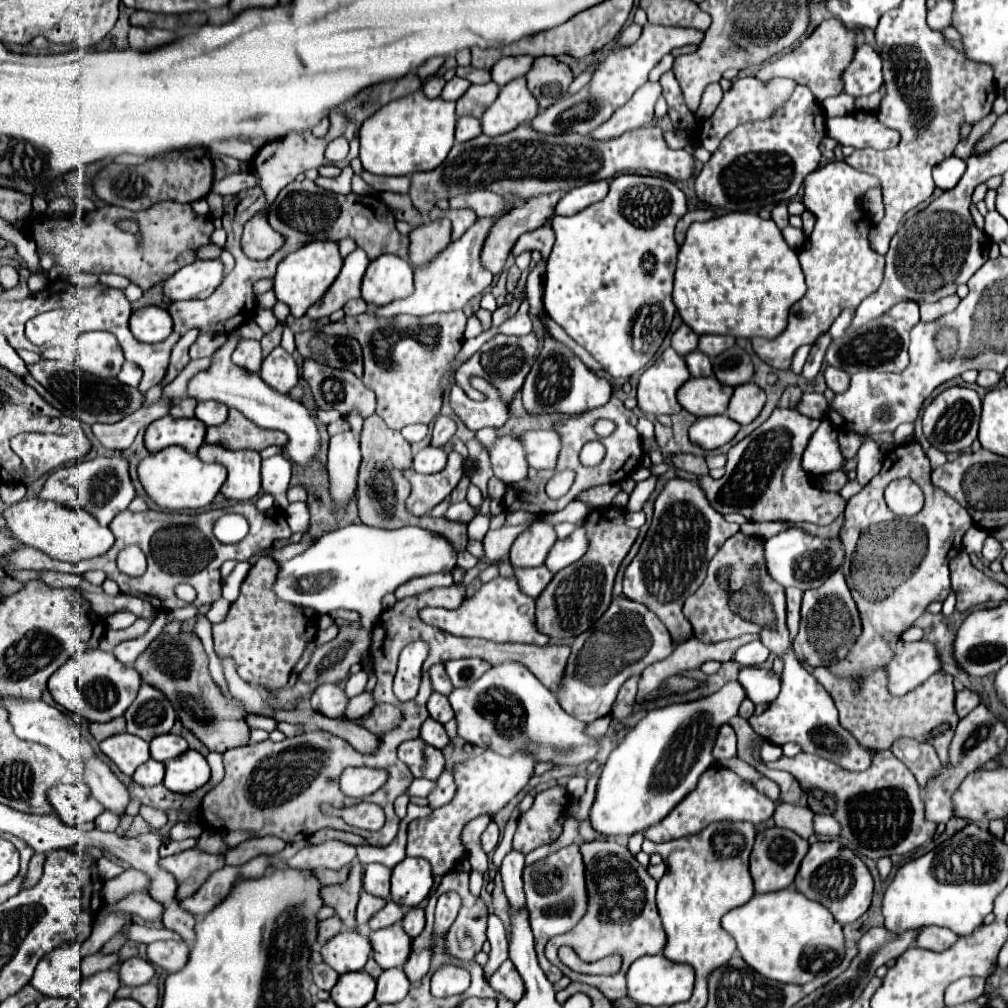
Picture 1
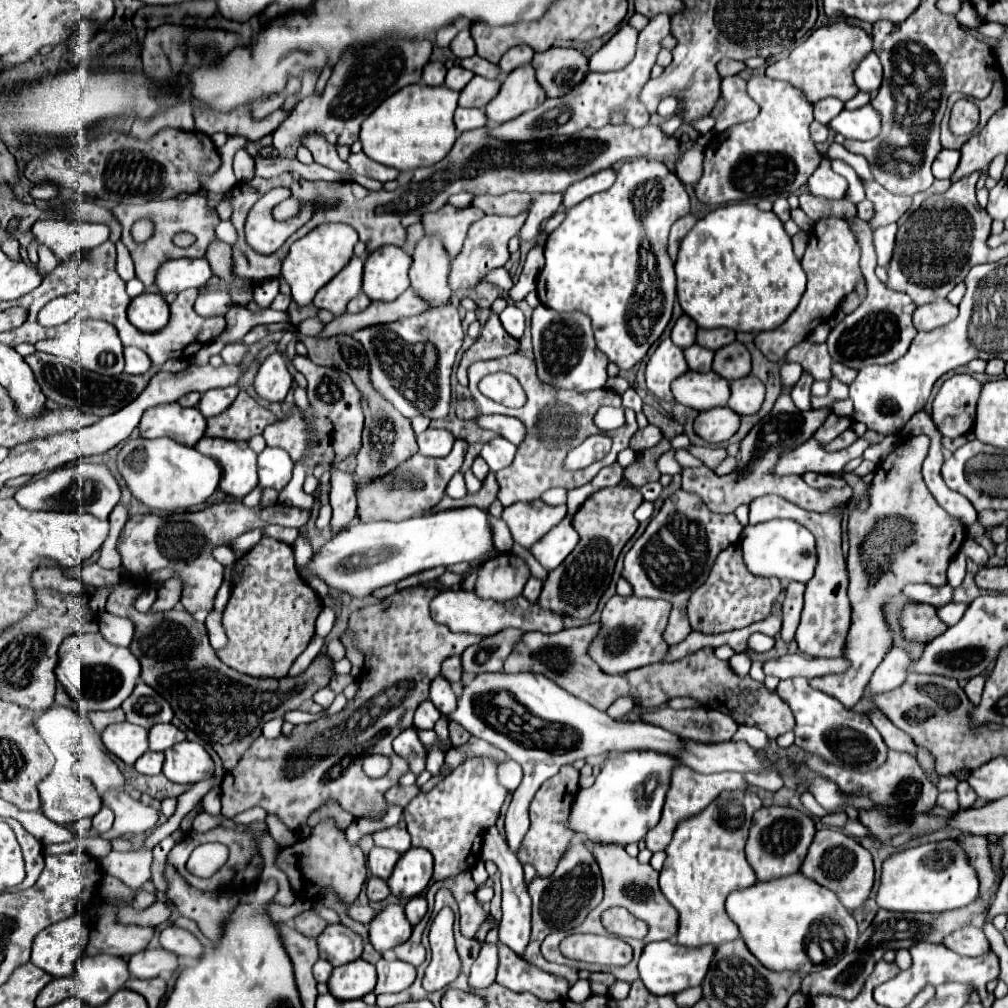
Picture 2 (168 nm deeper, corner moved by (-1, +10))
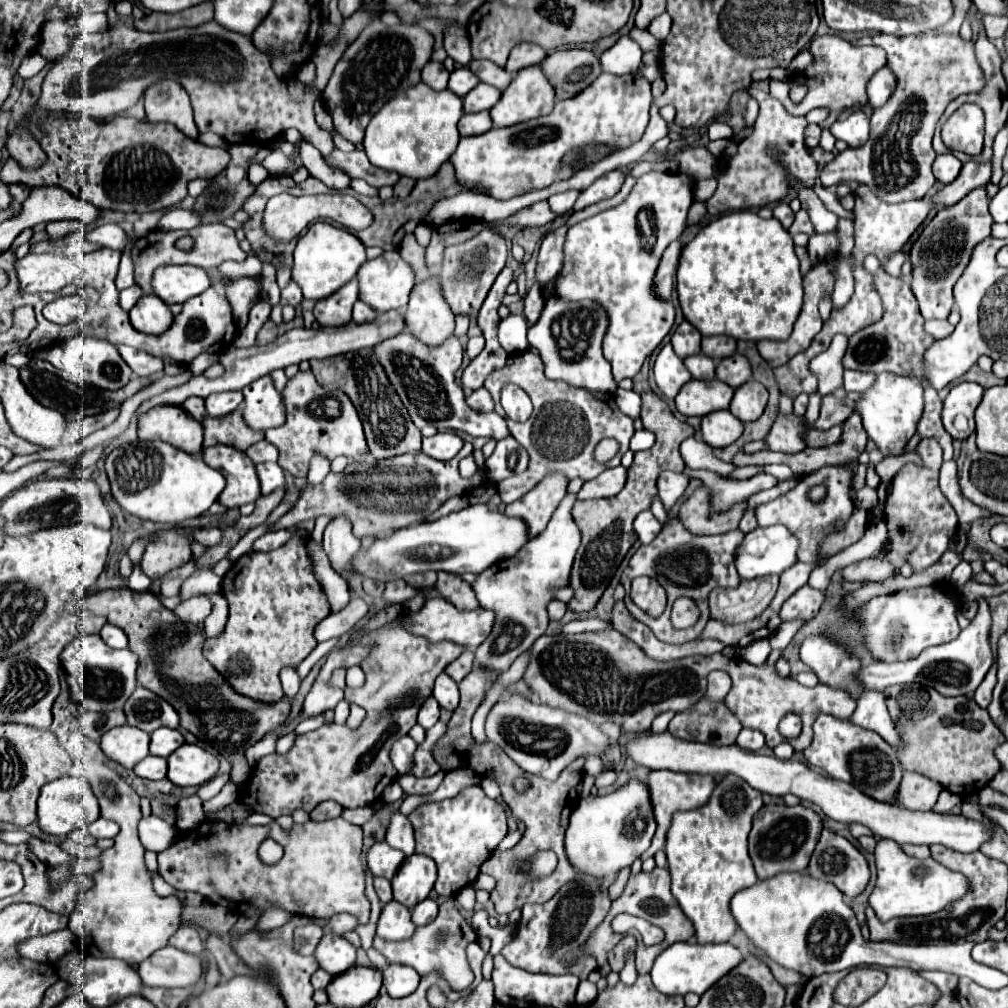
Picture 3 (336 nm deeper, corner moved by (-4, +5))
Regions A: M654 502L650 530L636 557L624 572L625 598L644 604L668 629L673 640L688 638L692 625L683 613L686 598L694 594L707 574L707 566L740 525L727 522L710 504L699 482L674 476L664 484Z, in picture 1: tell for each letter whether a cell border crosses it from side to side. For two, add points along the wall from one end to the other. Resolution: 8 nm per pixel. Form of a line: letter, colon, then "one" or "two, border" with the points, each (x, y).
A: one

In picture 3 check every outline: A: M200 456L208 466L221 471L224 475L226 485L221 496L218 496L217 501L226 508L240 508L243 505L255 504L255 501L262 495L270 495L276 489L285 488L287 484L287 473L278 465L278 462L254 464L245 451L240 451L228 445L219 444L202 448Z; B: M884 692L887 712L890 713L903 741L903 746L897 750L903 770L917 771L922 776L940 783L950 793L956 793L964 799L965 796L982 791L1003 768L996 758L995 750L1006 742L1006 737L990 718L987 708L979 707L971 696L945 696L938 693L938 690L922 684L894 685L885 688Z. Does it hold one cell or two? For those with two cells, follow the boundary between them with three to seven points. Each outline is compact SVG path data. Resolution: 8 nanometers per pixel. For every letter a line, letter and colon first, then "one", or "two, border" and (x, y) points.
A: two, border (255, 464), (259, 489), (262, 494)
B: one

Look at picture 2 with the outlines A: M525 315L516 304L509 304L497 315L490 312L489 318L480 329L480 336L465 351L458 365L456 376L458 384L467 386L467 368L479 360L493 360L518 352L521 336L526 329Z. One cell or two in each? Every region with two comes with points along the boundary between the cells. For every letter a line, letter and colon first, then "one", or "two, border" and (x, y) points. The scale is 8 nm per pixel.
A: two, border (498, 314), (502, 327), (518, 341)

